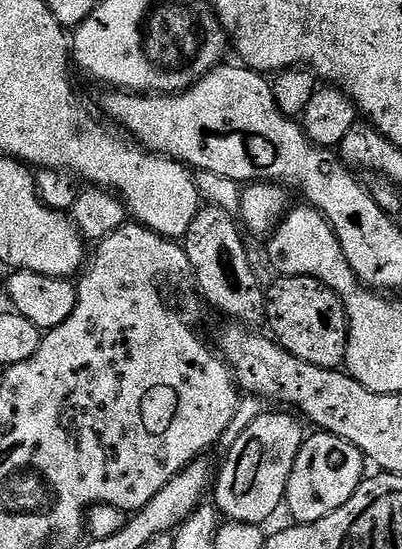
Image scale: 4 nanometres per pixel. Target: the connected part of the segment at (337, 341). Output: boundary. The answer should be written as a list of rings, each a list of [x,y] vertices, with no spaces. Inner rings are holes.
[[[278,276],[276,280],[273,286],[265,289],[265,319],[273,340],[291,355],[303,359],[303,363],[311,363],[324,369],[338,368],[345,360],[345,348],[349,338],[349,320],[345,314],[345,304],[335,291],[310,277]]]

